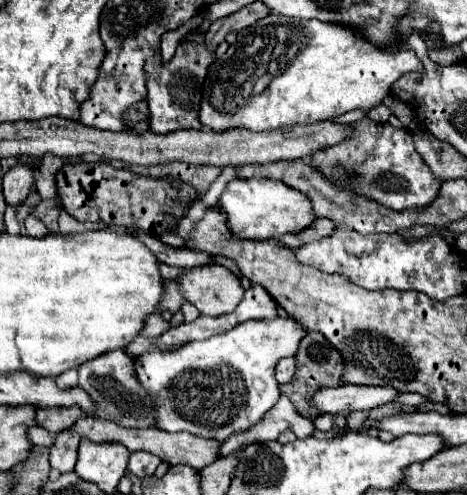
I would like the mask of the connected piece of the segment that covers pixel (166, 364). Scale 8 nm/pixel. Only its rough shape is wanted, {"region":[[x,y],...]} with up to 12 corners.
{"region":[[294,317],[134,361],[158,427],[224,441],[280,397]]}

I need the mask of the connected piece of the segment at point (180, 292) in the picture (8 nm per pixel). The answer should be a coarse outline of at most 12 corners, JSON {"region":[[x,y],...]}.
{"region":[[222,265],[188,269],[166,281],[158,313],[184,301],[202,315],[232,313],[244,295]]}

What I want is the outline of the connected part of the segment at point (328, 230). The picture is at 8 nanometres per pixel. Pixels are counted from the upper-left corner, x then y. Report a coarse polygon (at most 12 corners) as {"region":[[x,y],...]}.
{"region":[[316,219],[312,227],[298,233],[304,243],[330,237],[336,225]]}

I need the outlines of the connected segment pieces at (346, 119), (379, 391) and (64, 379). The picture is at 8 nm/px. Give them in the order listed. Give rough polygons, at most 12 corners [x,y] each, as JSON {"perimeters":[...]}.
{"perimeters":[[[361,109],[334,117],[340,124],[350,124],[366,115]],[[340,385],[312,397],[324,413],[370,411],[398,397],[394,387]],[[78,369],[56,377],[58,389],[72,389],[78,385]]]}

